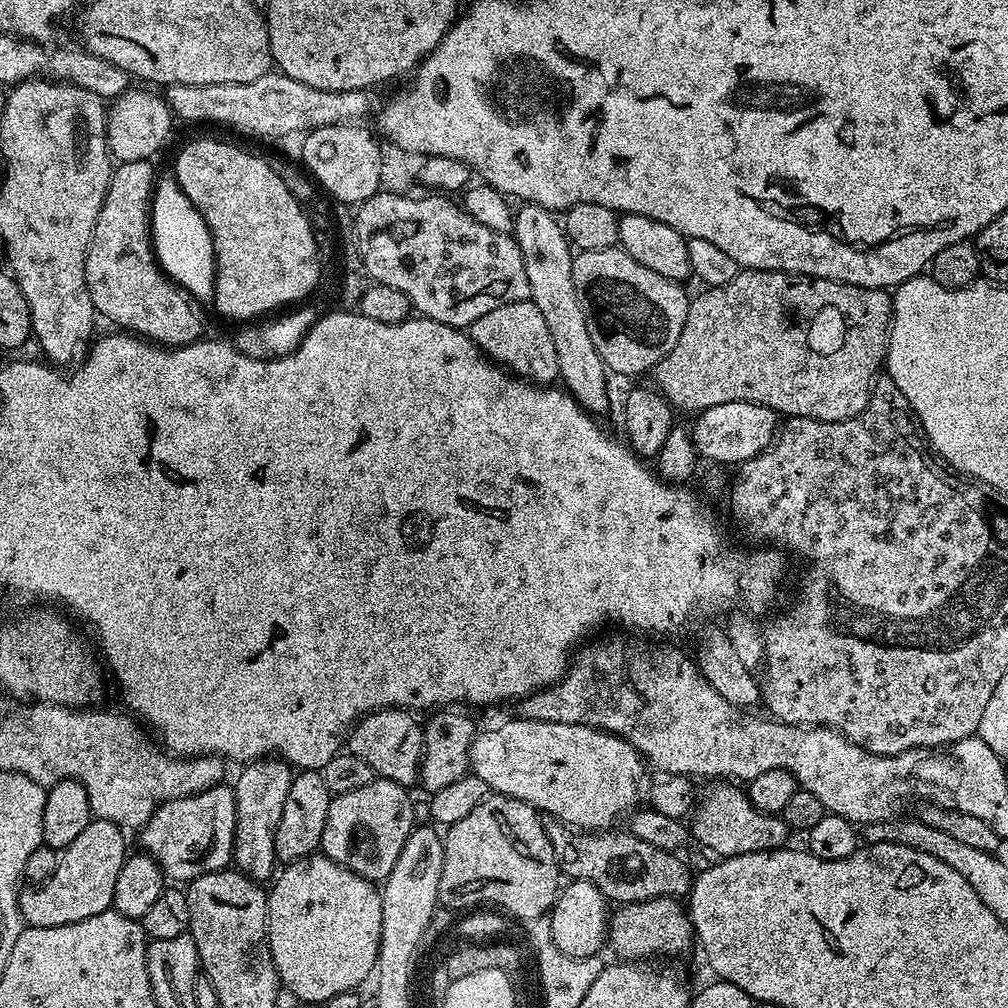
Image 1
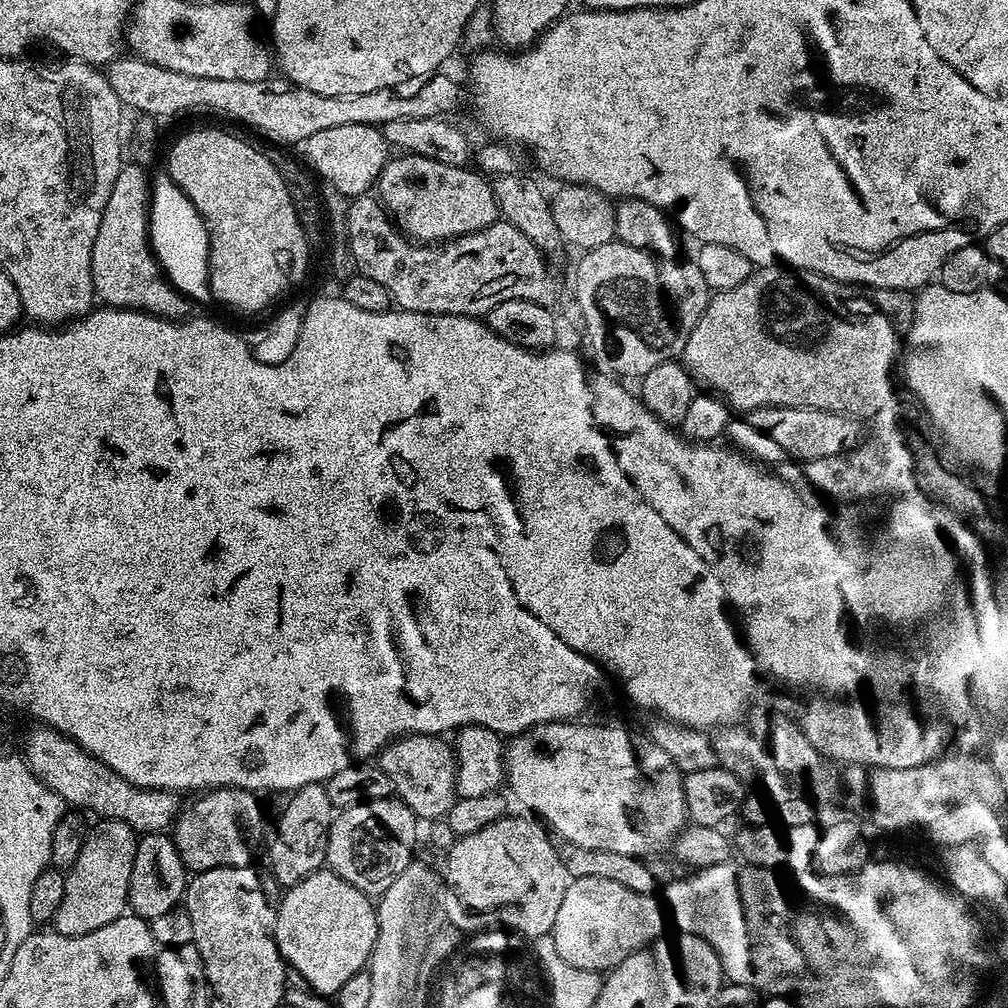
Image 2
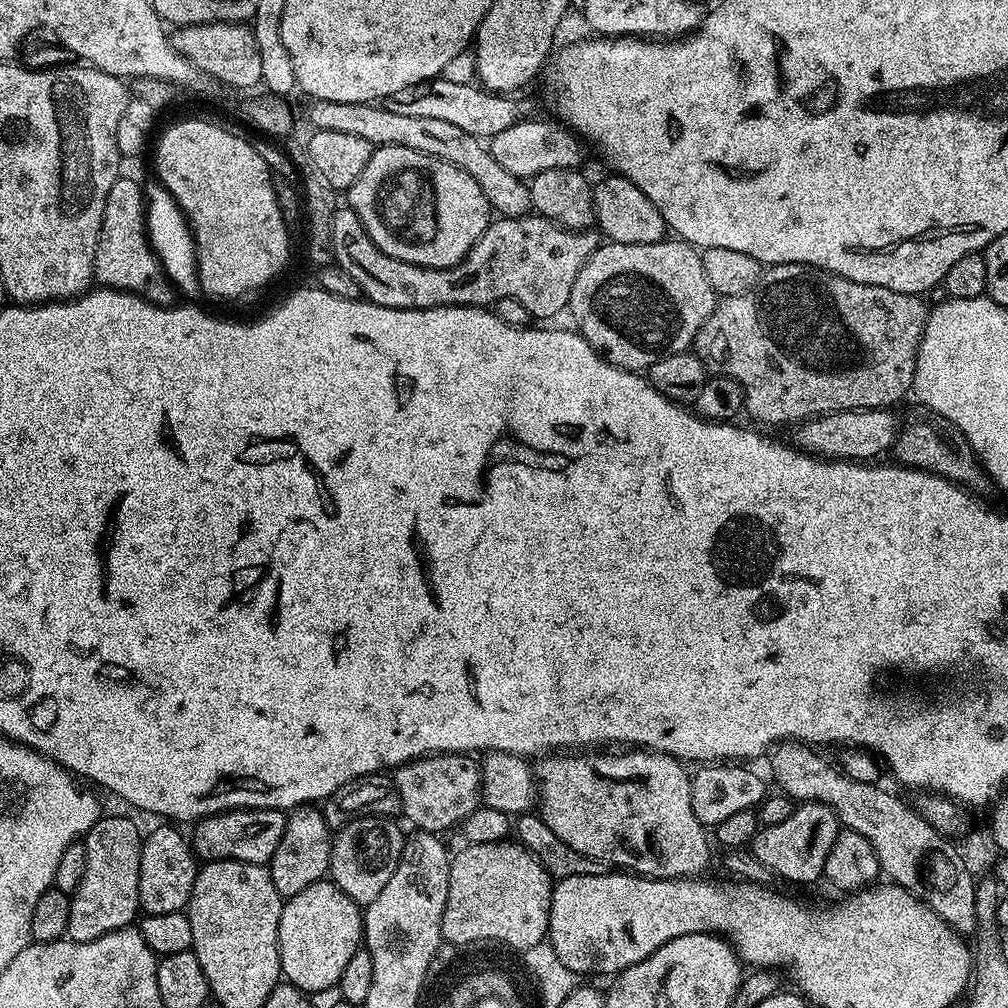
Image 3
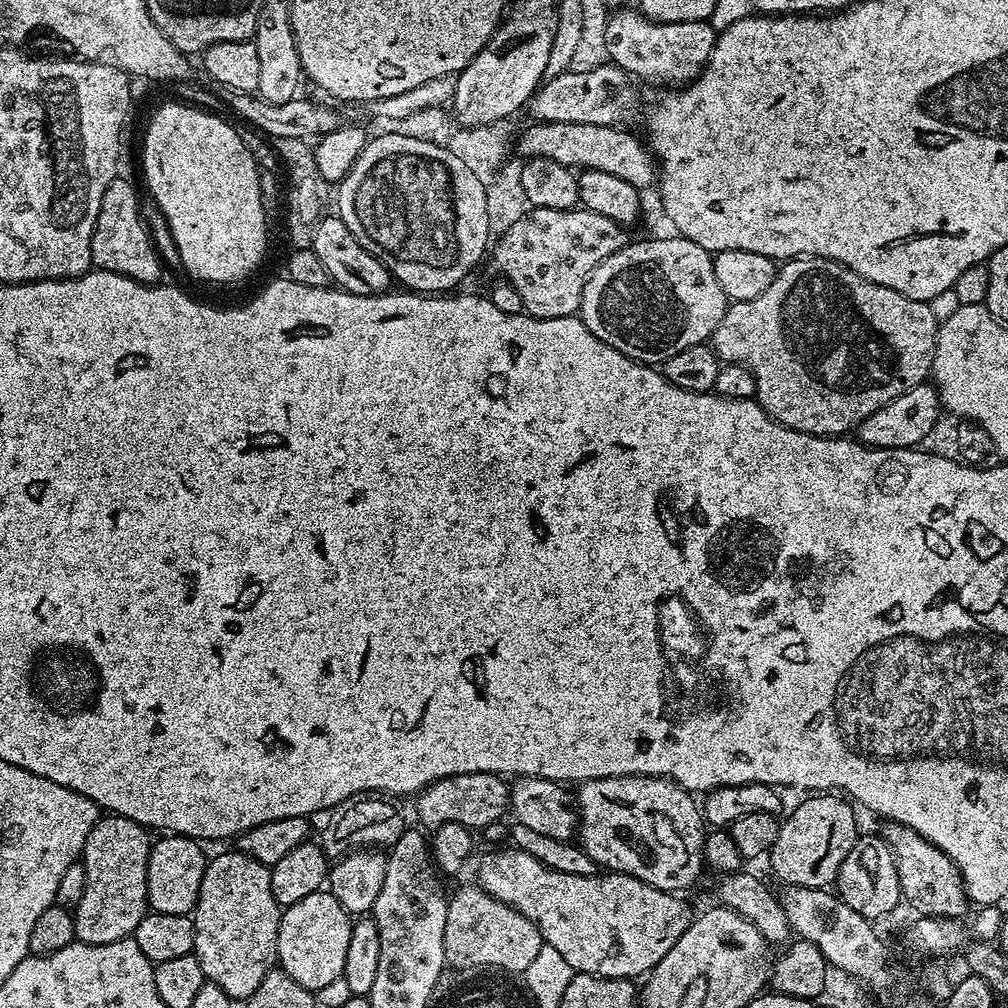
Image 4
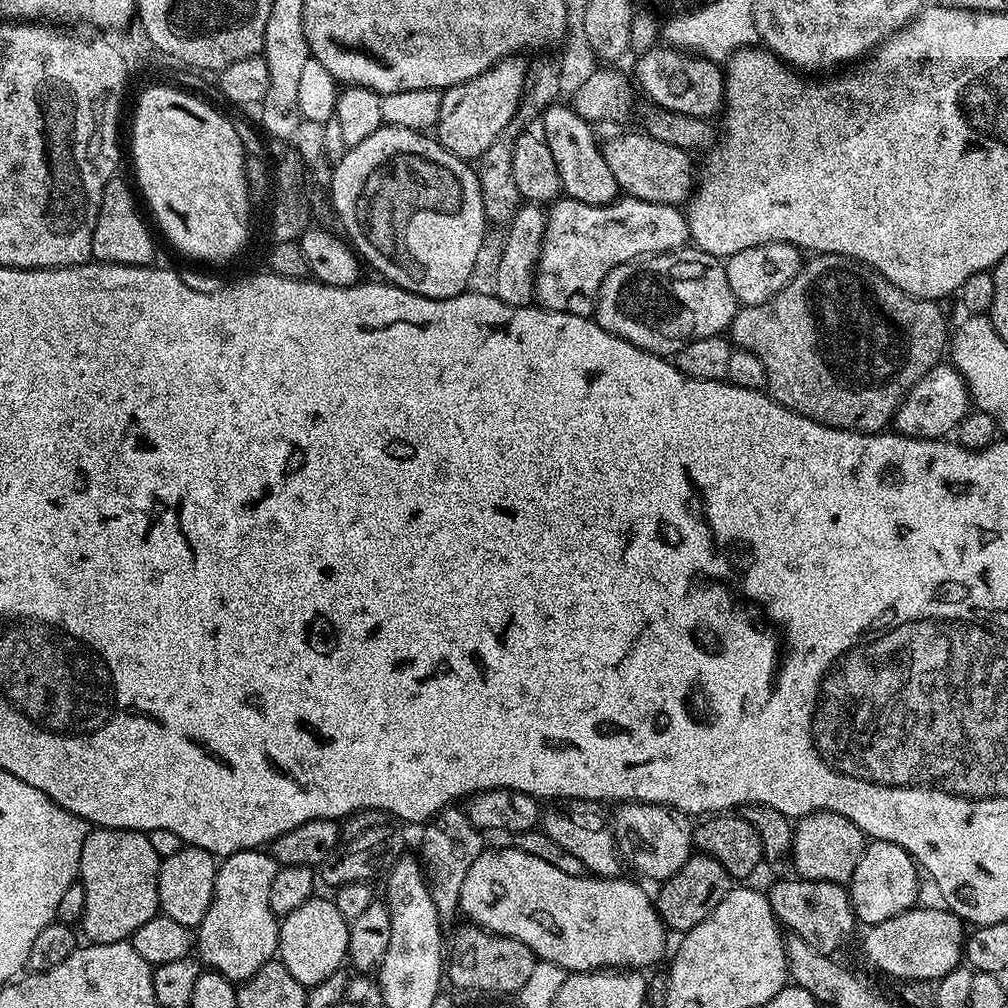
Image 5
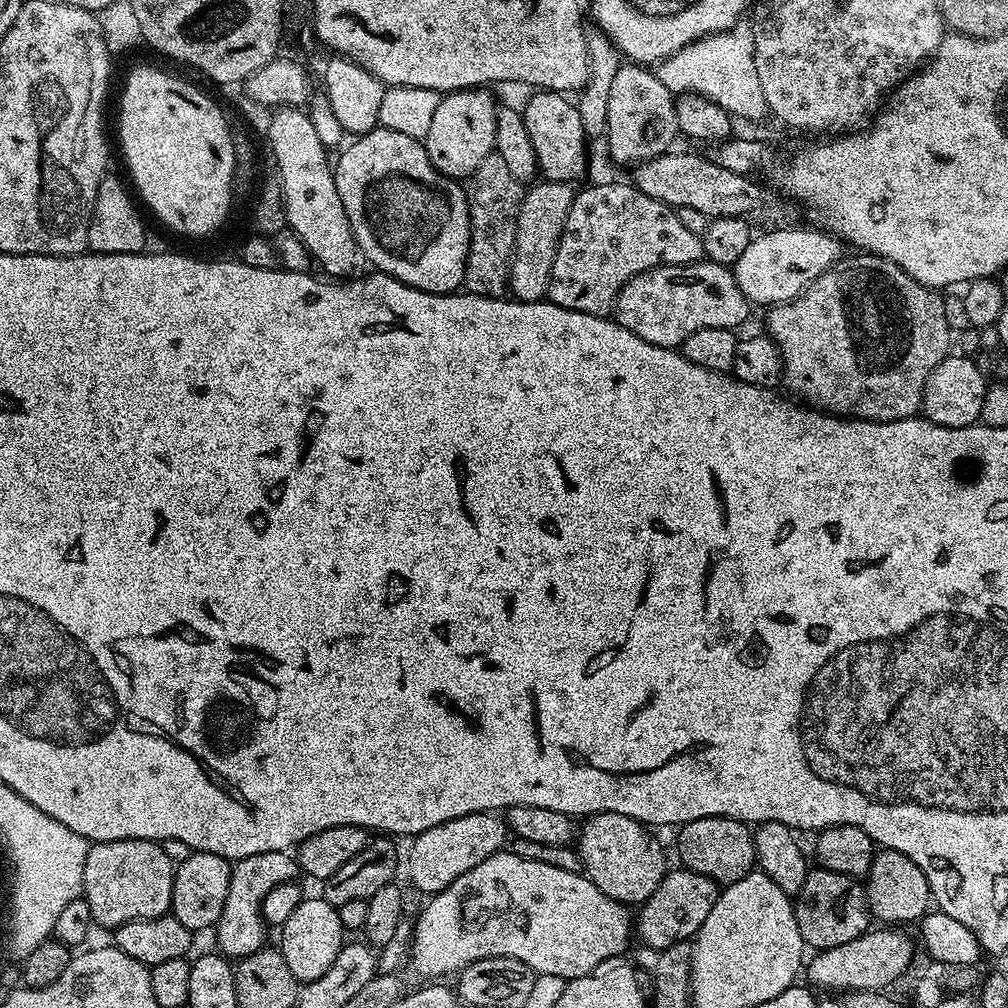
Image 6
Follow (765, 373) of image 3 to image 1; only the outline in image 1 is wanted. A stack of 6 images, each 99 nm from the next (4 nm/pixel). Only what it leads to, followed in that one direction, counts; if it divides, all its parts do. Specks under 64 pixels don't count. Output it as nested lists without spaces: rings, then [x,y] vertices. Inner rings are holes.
[[[750,268],[742,270],[730,282],[726,282],[726,286],[714,286],[713,288],[705,287],[704,292],[700,292],[697,296],[693,295],[688,302],[688,313],[686,314],[686,326],[682,326],[682,334],[678,338],[678,342],[674,346],[674,350],[670,350],[670,354],[666,354],[666,358],[662,358],[662,362],[658,362],[654,369],[655,387],[668,399],[668,403],[673,409],[684,412],[692,412],[691,414],[699,414],[705,412],[710,406],[722,406],[722,402],[754,402],[761,404],[767,408],[772,408],[784,418],[800,416],[804,420],[821,420],[822,422],[842,422],[846,418],[854,418],[858,414],[864,412],[864,408],[868,404],[868,399],[872,396],[872,385],[881,371],[882,365],[886,360],[888,350],[888,334],[892,327],[892,298],[891,295],[883,288],[863,288],[857,284],[839,284],[837,280],[827,280],[826,278],[818,278],[817,276],[799,276],[797,272],[767,272],[764,268]]]

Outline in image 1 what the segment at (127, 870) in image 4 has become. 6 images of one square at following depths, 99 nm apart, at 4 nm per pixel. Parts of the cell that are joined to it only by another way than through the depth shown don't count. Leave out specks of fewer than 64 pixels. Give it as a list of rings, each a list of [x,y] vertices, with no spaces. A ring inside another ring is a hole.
[[[93,818],[60,852],[60,861],[58,870],[39,886],[28,886],[20,893],[20,919],[30,928],[45,928],[46,926],[70,926],[70,922],[82,922],[86,918],[94,918],[94,914],[102,914],[112,908],[112,899],[114,898],[114,886],[118,882],[118,870],[122,870],[126,857],[130,849],[124,841],[126,836],[125,829],[119,828],[114,822],[106,822]]]

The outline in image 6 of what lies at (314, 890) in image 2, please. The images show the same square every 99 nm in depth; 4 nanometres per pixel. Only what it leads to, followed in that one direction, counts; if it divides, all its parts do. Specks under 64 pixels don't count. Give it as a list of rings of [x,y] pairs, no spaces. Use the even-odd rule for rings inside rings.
[[[305,898],[298,910],[294,910],[294,914],[290,914],[290,918],[286,918],[286,922],[279,925],[278,951],[282,958],[286,958],[286,966],[290,966],[290,974],[294,974],[298,982],[322,978],[322,974],[330,970],[334,958],[338,958],[338,954],[344,948],[346,933],[336,910],[333,904],[329,904],[323,898]]]

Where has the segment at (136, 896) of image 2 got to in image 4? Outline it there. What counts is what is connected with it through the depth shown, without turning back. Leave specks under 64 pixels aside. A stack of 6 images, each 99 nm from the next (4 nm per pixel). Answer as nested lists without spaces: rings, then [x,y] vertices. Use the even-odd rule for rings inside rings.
[[[175,834],[161,835],[161,840],[151,845],[148,850],[146,866],[146,894],[151,911],[162,914],[189,915],[198,902],[198,890],[202,890],[202,874],[208,860],[199,843],[190,836]]]

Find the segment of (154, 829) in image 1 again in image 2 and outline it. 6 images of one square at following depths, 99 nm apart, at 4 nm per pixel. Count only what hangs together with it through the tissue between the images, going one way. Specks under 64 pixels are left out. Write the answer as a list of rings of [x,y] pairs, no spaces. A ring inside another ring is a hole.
[[[213,788],[197,795],[192,805],[185,807],[177,815],[170,835],[176,841],[176,849],[182,858],[185,869],[195,874],[211,868],[246,868],[253,863],[252,852],[264,836],[264,812],[260,809],[257,793],[244,788]]]

